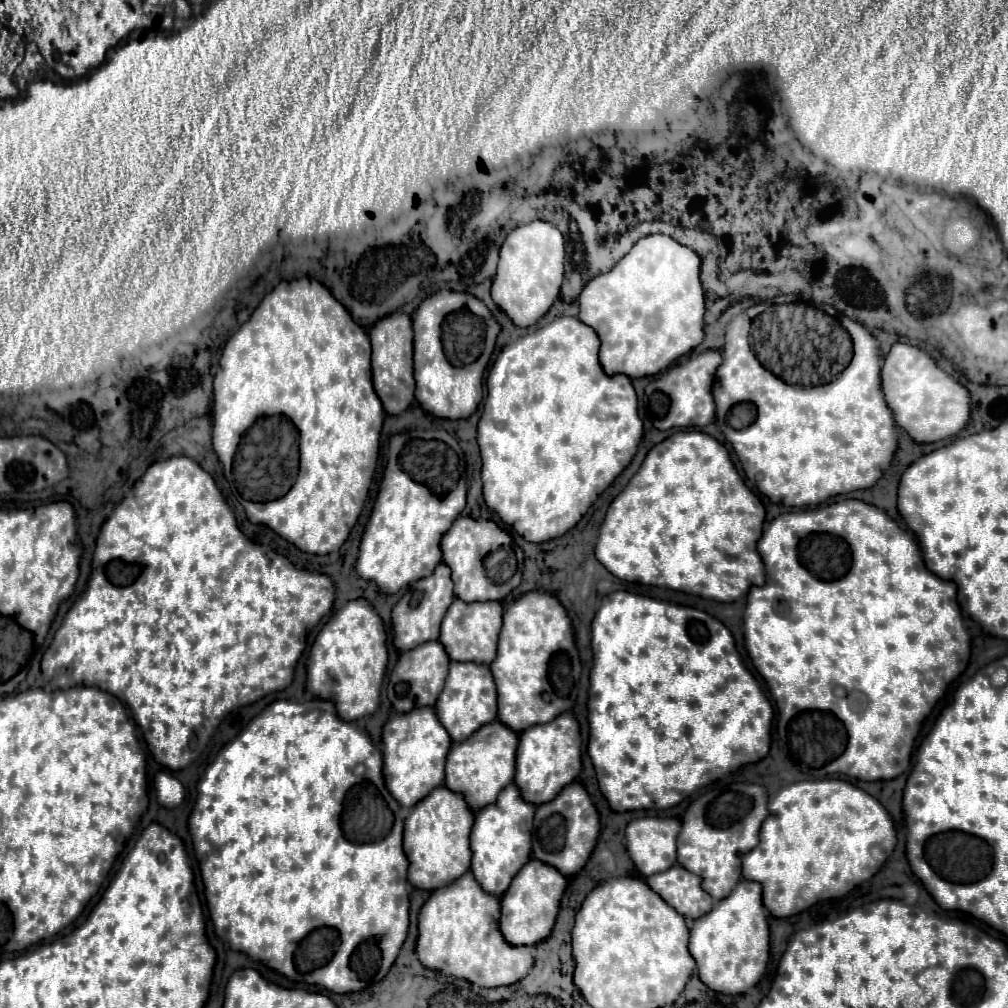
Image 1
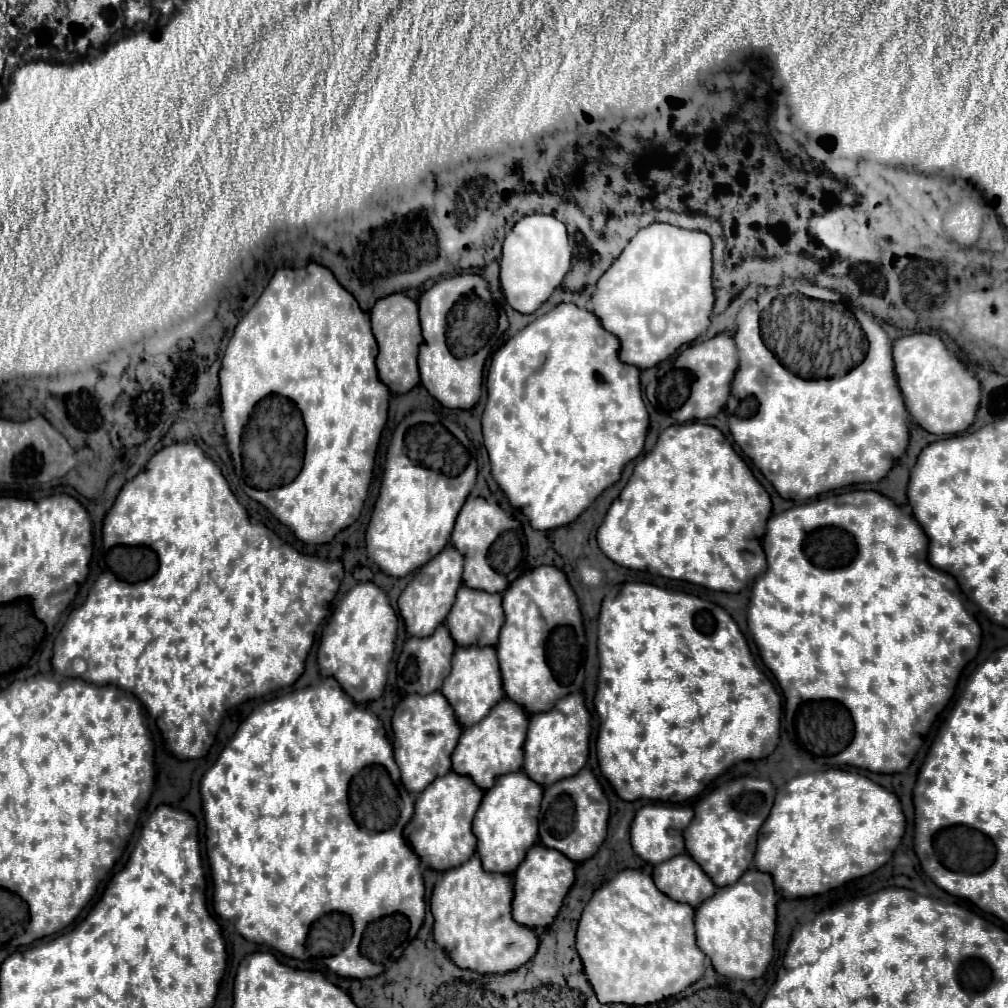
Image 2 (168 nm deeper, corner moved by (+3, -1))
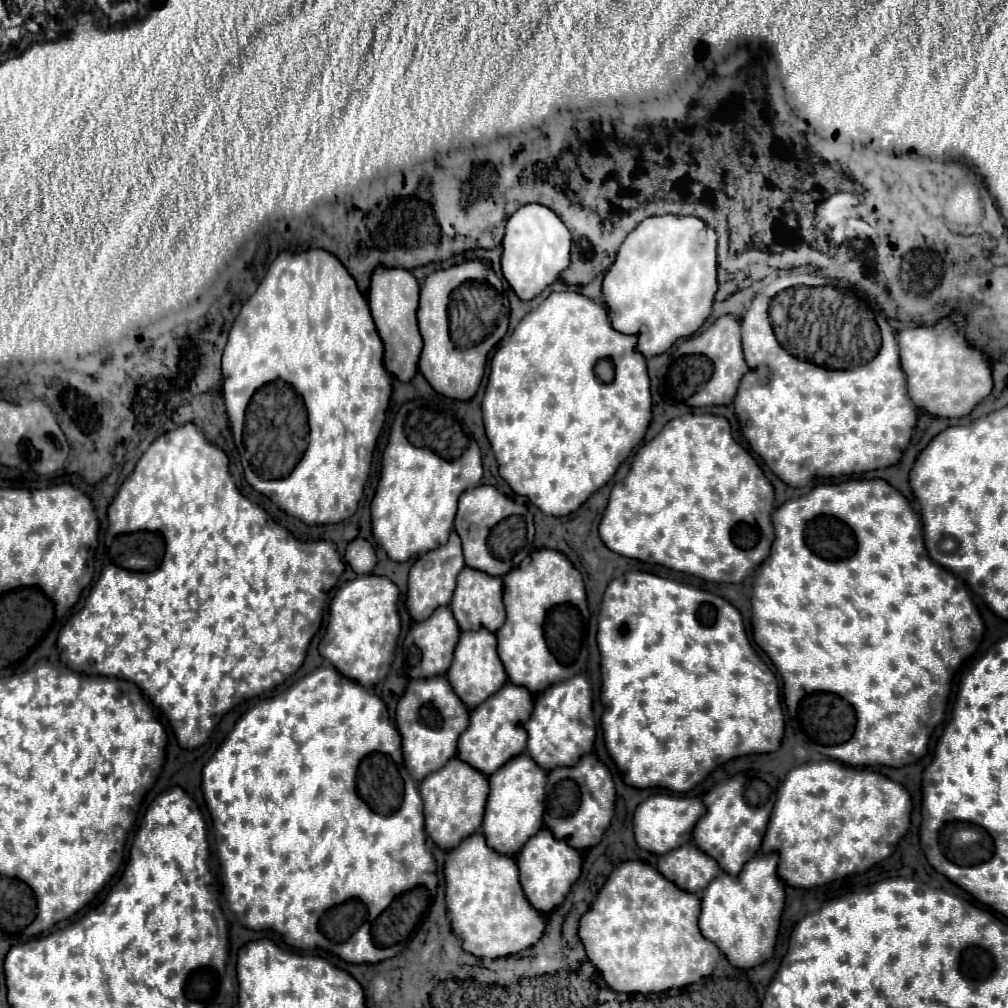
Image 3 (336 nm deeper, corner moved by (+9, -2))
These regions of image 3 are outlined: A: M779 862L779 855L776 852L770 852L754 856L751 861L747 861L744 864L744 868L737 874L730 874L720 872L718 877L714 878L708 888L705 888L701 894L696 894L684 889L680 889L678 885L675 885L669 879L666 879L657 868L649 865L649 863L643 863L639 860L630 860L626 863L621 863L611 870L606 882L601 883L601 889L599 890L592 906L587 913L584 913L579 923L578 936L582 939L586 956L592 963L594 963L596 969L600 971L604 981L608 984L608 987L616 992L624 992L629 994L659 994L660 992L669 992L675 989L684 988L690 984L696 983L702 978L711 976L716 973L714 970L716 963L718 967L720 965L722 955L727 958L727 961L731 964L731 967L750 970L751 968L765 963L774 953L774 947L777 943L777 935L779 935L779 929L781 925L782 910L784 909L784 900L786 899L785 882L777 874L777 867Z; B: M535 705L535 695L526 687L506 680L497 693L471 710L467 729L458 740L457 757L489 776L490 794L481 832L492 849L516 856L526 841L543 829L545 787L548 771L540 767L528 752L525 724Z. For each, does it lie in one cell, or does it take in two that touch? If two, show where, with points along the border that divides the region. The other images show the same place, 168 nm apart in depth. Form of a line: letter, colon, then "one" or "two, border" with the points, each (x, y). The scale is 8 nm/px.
A: two, border (700, 895), (699, 931), (711, 940), (722, 954)
B: two, border (525, 752), (512, 756), (489, 776)

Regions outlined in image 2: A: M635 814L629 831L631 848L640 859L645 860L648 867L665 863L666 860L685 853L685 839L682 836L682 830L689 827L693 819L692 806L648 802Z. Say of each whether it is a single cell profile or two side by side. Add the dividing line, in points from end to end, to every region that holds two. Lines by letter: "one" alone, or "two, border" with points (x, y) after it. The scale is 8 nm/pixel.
A: one

